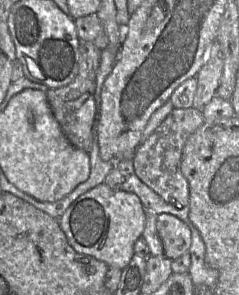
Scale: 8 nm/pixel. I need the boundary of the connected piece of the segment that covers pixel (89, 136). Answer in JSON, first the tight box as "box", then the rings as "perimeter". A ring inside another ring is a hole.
{"box":[46,40,101,154],"perimeter":[[[79,40],[80,61],[78,74],[68,85],[49,89],[46,93],[48,103],[64,135],[76,148],[89,154],[93,143],[93,124],[97,113],[95,101],[96,73],[100,65],[101,50],[89,41]]]}

